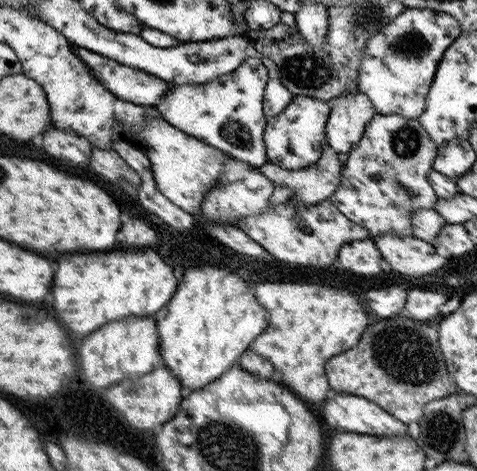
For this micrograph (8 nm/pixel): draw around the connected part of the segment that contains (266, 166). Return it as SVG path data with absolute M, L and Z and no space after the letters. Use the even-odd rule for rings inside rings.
M326 141L317 162L297 170L285 170L269 161L264 162L258 171L268 178L272 185L279 184L291 190L289 197L296 205L314 205L328 199L340 185L342 164L337 159L337 152Z

